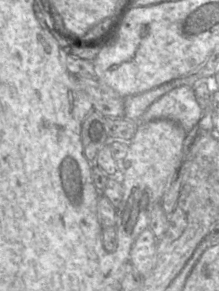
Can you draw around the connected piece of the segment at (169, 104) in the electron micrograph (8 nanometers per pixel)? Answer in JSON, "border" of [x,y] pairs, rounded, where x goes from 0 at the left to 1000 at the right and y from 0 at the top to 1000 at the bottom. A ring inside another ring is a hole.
{"border":[[[831,296],[712,344],[616,419],[630,433],[708,412],[772,412],[858,457],[904,426],[922,385],[895,351],[881,302]]]}

